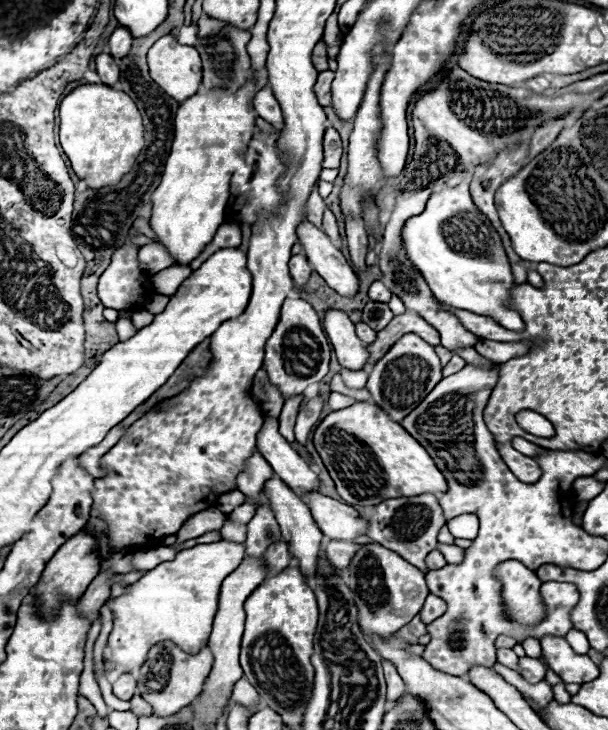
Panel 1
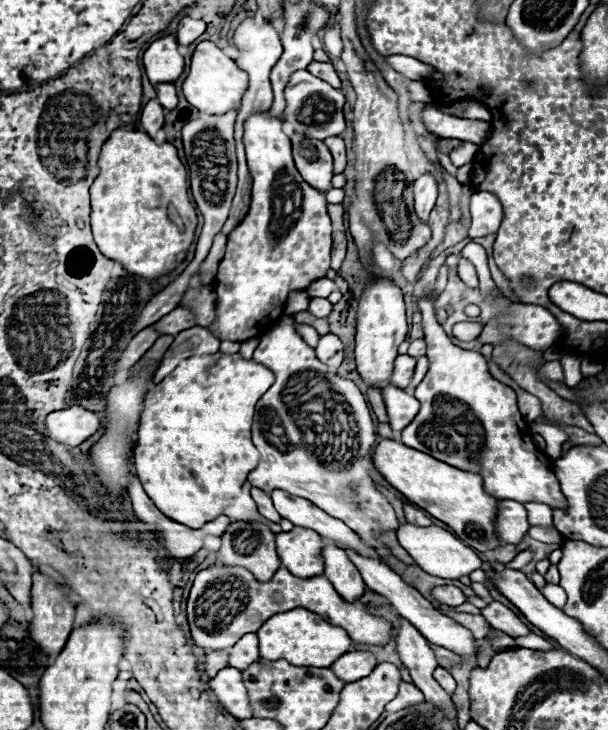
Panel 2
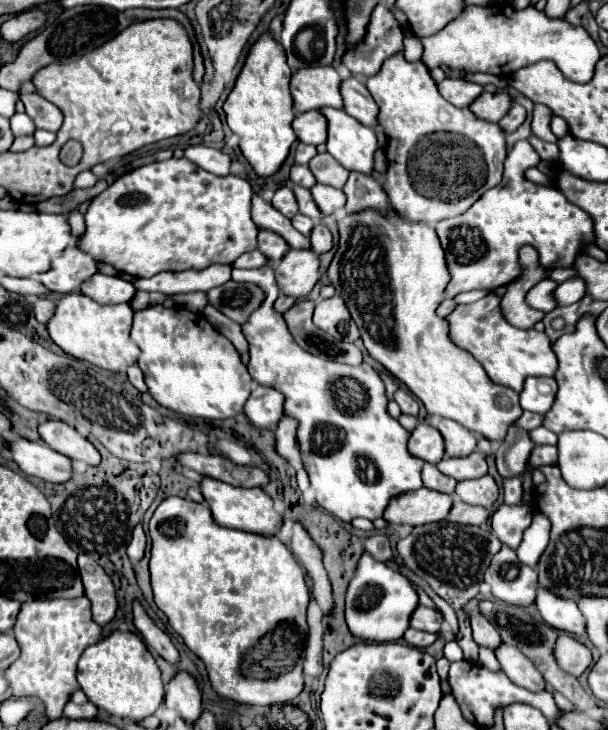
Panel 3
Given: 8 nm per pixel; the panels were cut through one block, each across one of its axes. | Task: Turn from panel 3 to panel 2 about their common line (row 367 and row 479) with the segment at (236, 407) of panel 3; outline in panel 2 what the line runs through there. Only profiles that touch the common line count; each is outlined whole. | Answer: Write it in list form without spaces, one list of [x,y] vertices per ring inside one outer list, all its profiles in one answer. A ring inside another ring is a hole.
[[[216,352],[182,360],[170,378],[166,376],[154,386],[154,392],[148,392],[138,428],[138,442],[134,446],[136,476],[140,478],[144,492],[164,516],[188,528],[202,528],[204,522],[220,516],[224,506],[240,494],[248,472],[260,460],[250,438],[254,404],[272,386],[272,382],[274,374],[262,364],[242,360],[240,354],[226,356]]]

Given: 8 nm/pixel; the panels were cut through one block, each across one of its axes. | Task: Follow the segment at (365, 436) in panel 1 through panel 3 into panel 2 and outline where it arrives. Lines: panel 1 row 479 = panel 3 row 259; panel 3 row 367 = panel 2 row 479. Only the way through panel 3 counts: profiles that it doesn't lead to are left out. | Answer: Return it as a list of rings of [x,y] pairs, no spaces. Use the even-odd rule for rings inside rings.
[[[380,440],[372,452],[372,466],[384,480],[396,488],[410,504],[426,510],[430,516],[448,524],[460,540],[478,552],[488,552],[500,546],[494,534],[494,516],[498,500],[482,490],[482,478],[472,472],[448,466],[424,452],[418,452],[398,440]]]

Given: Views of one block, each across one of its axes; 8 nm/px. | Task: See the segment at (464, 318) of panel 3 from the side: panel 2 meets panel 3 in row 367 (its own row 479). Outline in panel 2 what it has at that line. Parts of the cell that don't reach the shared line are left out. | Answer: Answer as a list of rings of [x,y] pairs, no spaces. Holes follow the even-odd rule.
[[[422,300],[420,310],[424,316],[424,334],[426,334],[424,340],[428,346],[426,356],[428,356],[430,366],[428,366],[428,374],[424,376],[424,380],[416,386],[416,398],[422,402],[422,408],[416,414],[416,418],[412,420],[412,424],[408,424],[402,430],[400,440],[406,446],[412,446],[424,454],[430,454],[454,468],[480,474],[484,492],[494,496],[496,500],[520,500],[520,504],[540,502],[540,504],[548,504],[552,510],[556,510],[556,508],[566,510],[566,500],[564,500],[564,494],[560,492],[558,480],[552,472],[552,462],[548,460],[548,456],[544,456],[540,450],[536,450],[534,442],[530,440],[528,424],[522,418],[522,414],[518,412],[514,390],[490,376],[488,364],[482,354],[466,352],[450,342],[450,338],[446,336],[442,326],[436,322],[432,302]]]

